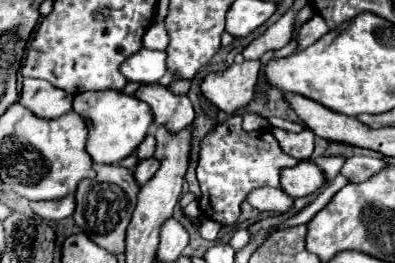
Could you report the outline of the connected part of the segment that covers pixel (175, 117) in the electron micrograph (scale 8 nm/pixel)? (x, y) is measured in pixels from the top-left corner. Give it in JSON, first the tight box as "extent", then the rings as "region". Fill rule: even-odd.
{"extent":[135,84,195,134],"region":[[[147,84],[139,88],[135,98],[147,102],[153,112],[153,124],[167,128],[171,134],[179,134],[195,118],[191,100],[187,96],[171,94],[165,86]]]}

